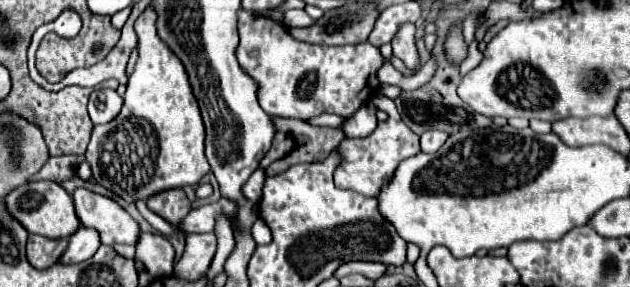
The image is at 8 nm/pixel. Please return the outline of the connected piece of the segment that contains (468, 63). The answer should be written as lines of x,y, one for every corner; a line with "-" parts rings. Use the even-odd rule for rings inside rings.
476,39
468,47
467,58
460,65
461,76
465,76
469,71
474,69
483,59
483,54
478,50

